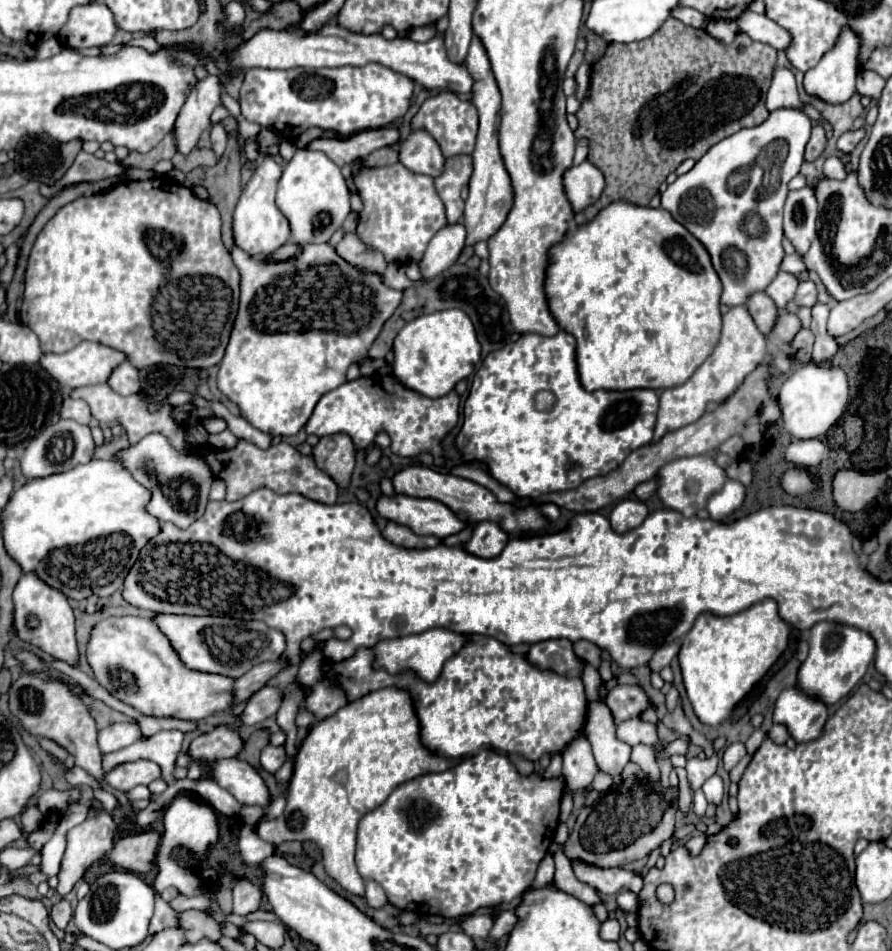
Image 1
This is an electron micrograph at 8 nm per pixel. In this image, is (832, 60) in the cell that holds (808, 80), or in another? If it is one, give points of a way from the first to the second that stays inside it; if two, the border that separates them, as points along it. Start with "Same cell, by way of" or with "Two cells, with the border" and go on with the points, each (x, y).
Same cell, by way of (824, 74)

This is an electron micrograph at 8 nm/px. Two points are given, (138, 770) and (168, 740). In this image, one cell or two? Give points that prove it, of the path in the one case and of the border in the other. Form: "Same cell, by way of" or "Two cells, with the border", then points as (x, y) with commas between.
Two cells, with the border (104, 776), (107, 776), (113, 769), (116, 769), (116, 766), (138, 761), (139, 759), (146, 759), (154, 761), (159, 765), (161, 770), (160, 777)

